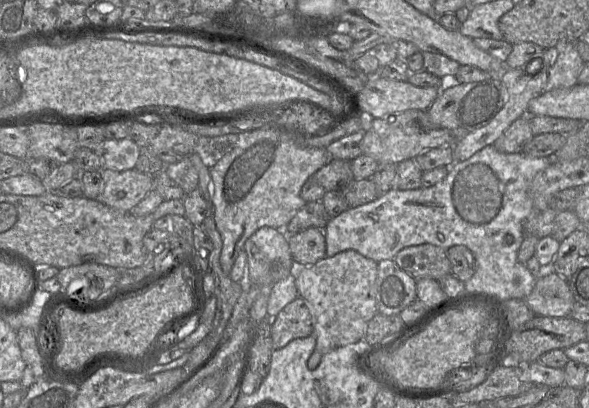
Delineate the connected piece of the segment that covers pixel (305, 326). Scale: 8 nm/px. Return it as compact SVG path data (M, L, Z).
M300 296L288 303L270 319L273 349L279 349L297 338L310 336L314 331L314 313L310 304Z

